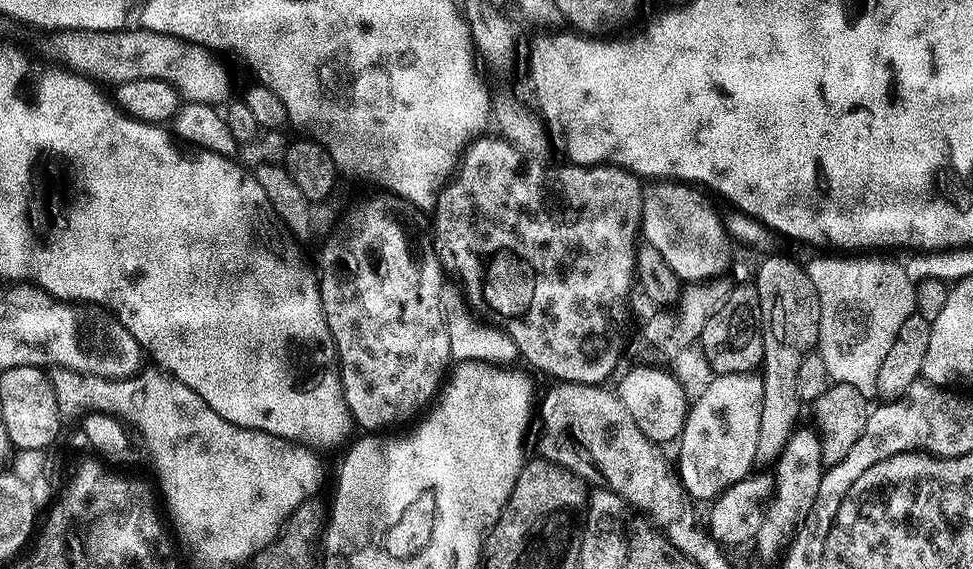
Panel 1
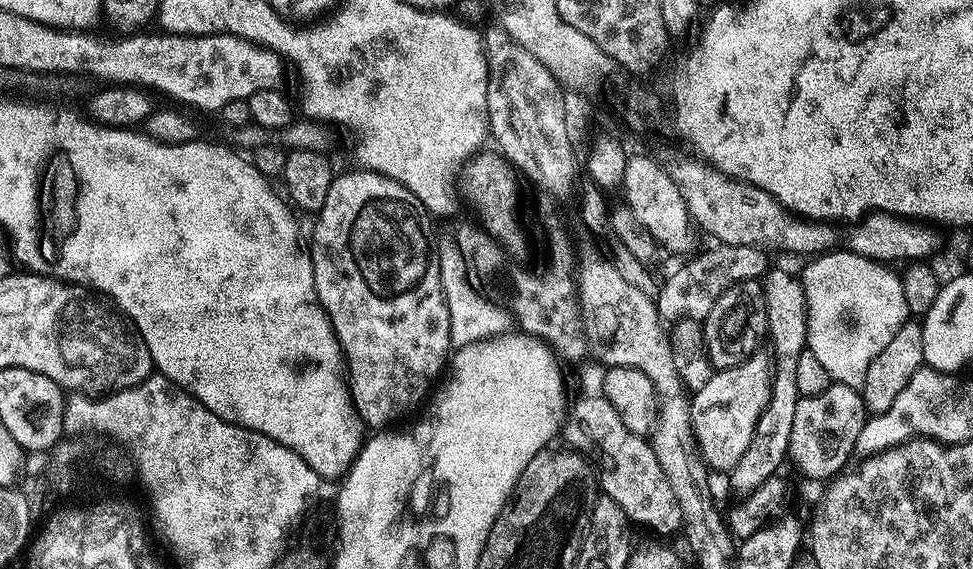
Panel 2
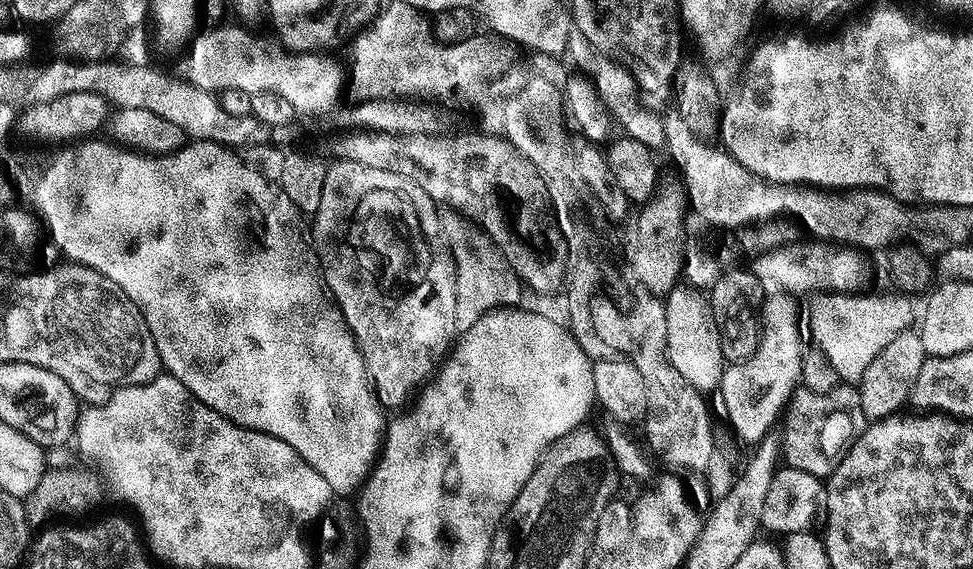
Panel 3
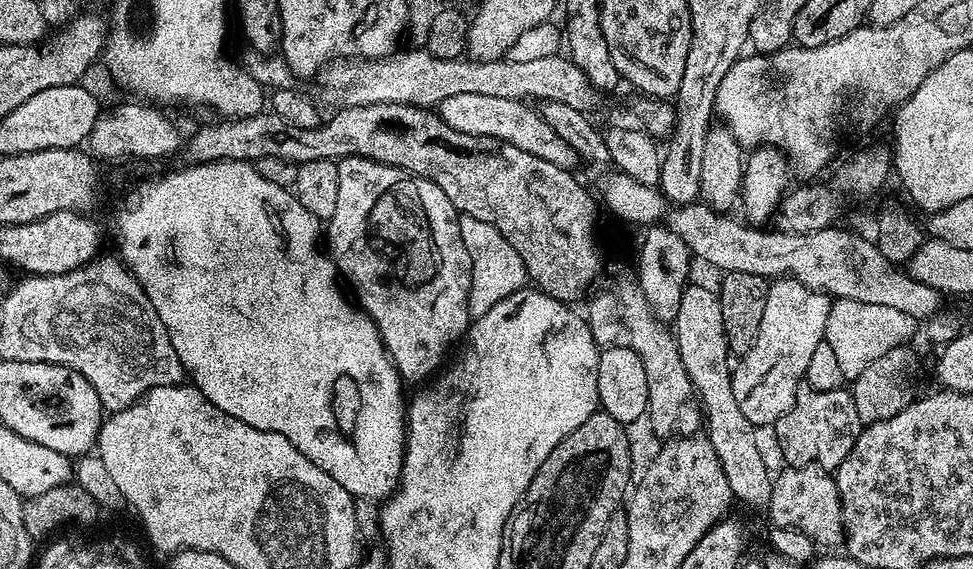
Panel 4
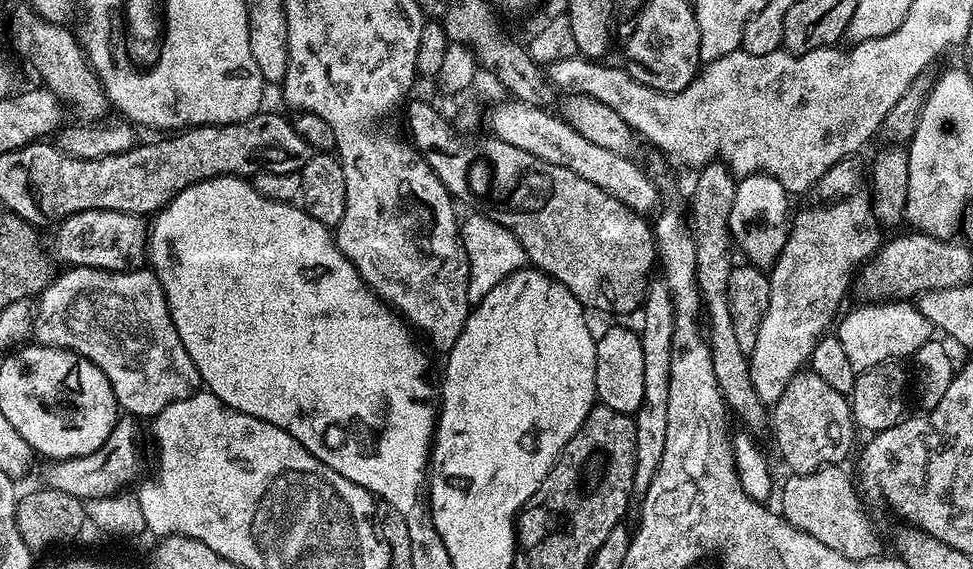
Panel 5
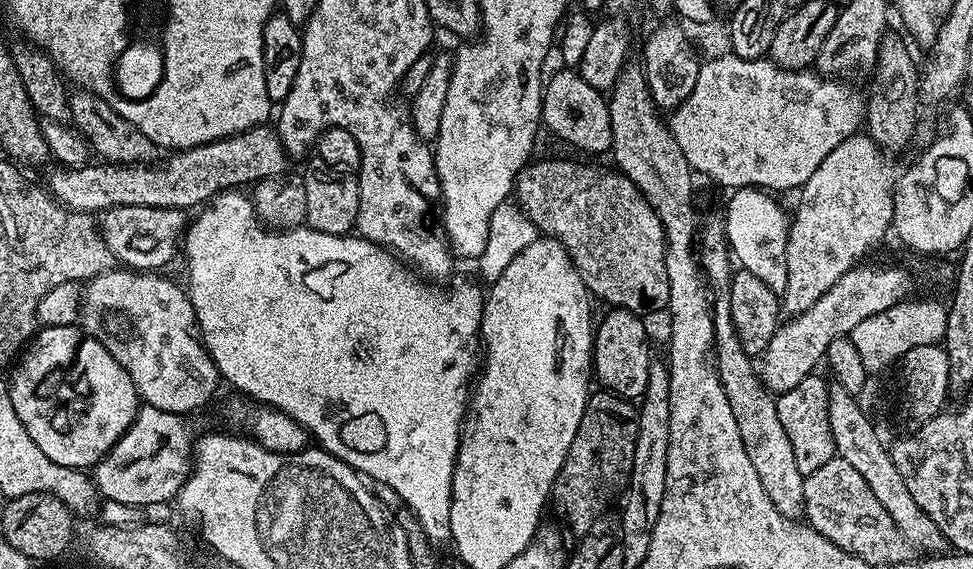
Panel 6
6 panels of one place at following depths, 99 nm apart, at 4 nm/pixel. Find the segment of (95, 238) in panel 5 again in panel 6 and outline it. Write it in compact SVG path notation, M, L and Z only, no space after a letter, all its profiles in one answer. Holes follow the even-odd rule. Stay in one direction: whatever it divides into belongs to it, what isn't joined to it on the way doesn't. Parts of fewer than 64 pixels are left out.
M113 207L101 213L98 227L115 261L135 271L157 271L164 269L175 254L177 257L186 231L186 214L174 207Z

